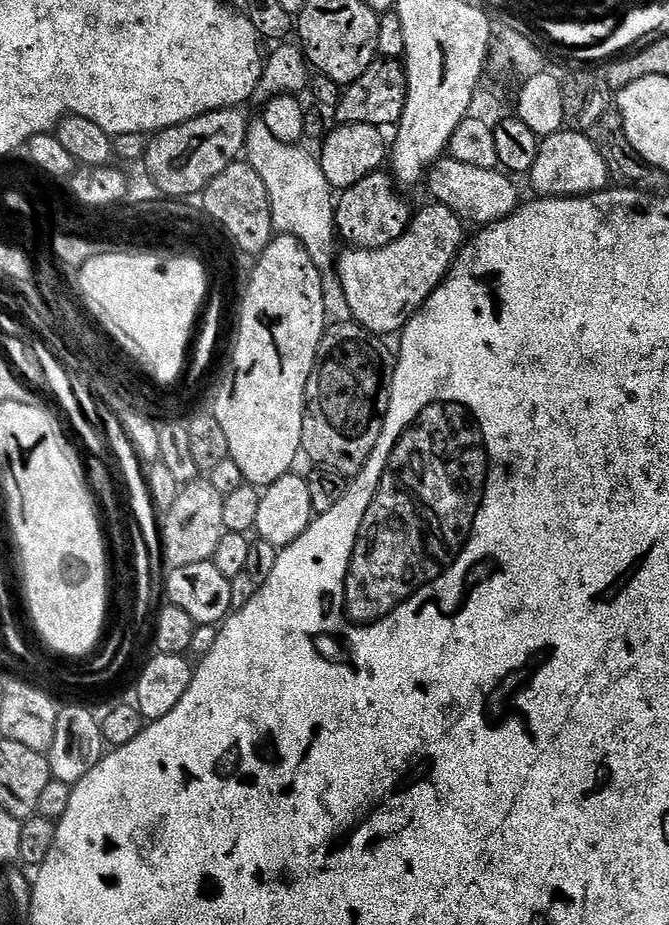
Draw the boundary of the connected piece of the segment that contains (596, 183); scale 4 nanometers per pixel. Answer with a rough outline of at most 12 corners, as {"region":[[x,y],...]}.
{"region":[[561,130],[539,141],[533,193],[589,196],[610,184],[594,142]]}

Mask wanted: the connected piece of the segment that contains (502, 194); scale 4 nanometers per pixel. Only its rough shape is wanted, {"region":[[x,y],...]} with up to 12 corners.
{"region":[[451,158],[426,173],[461,221],[496,224],[522,197],[511,179]]}

